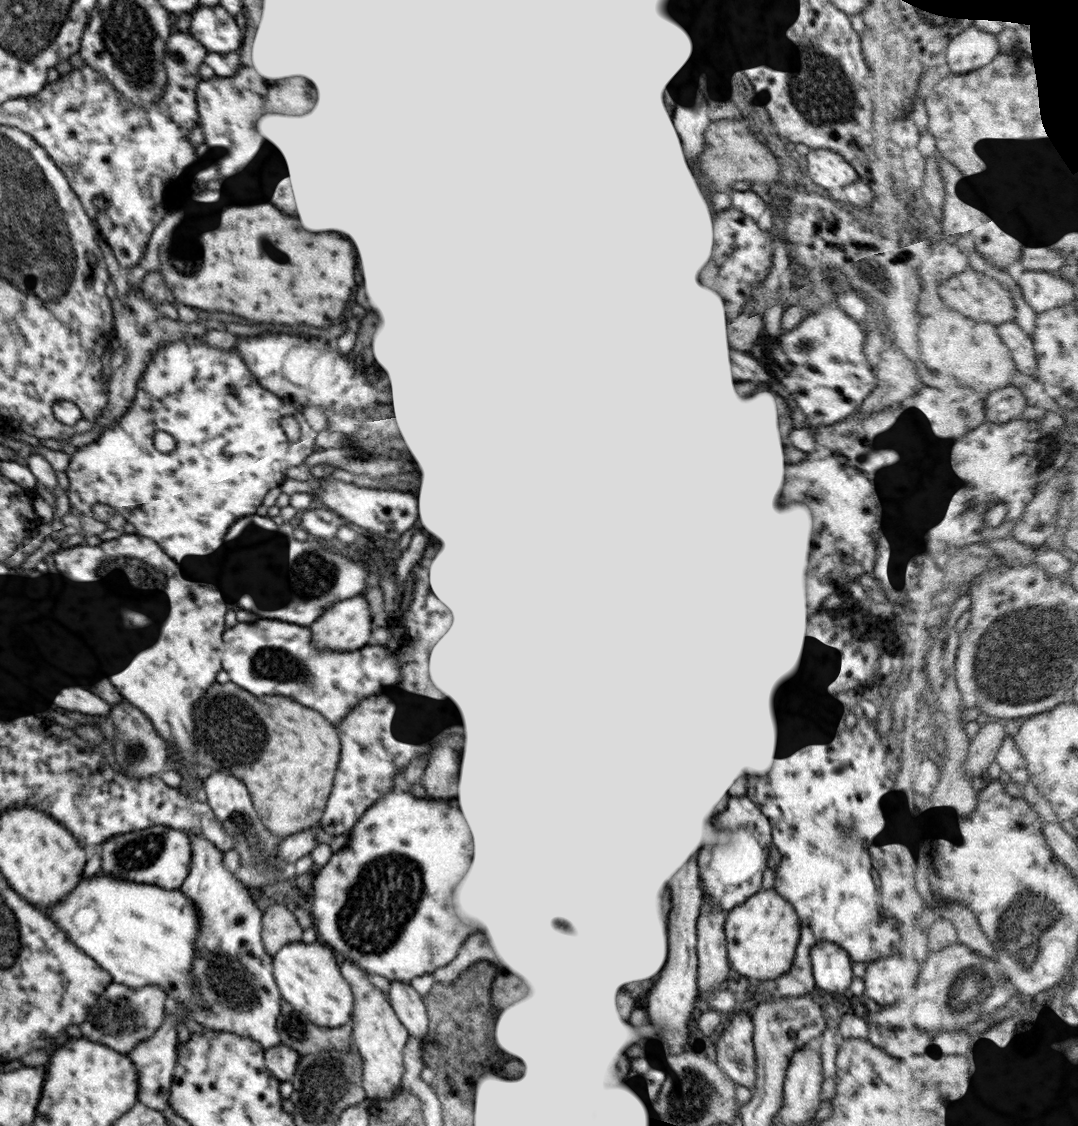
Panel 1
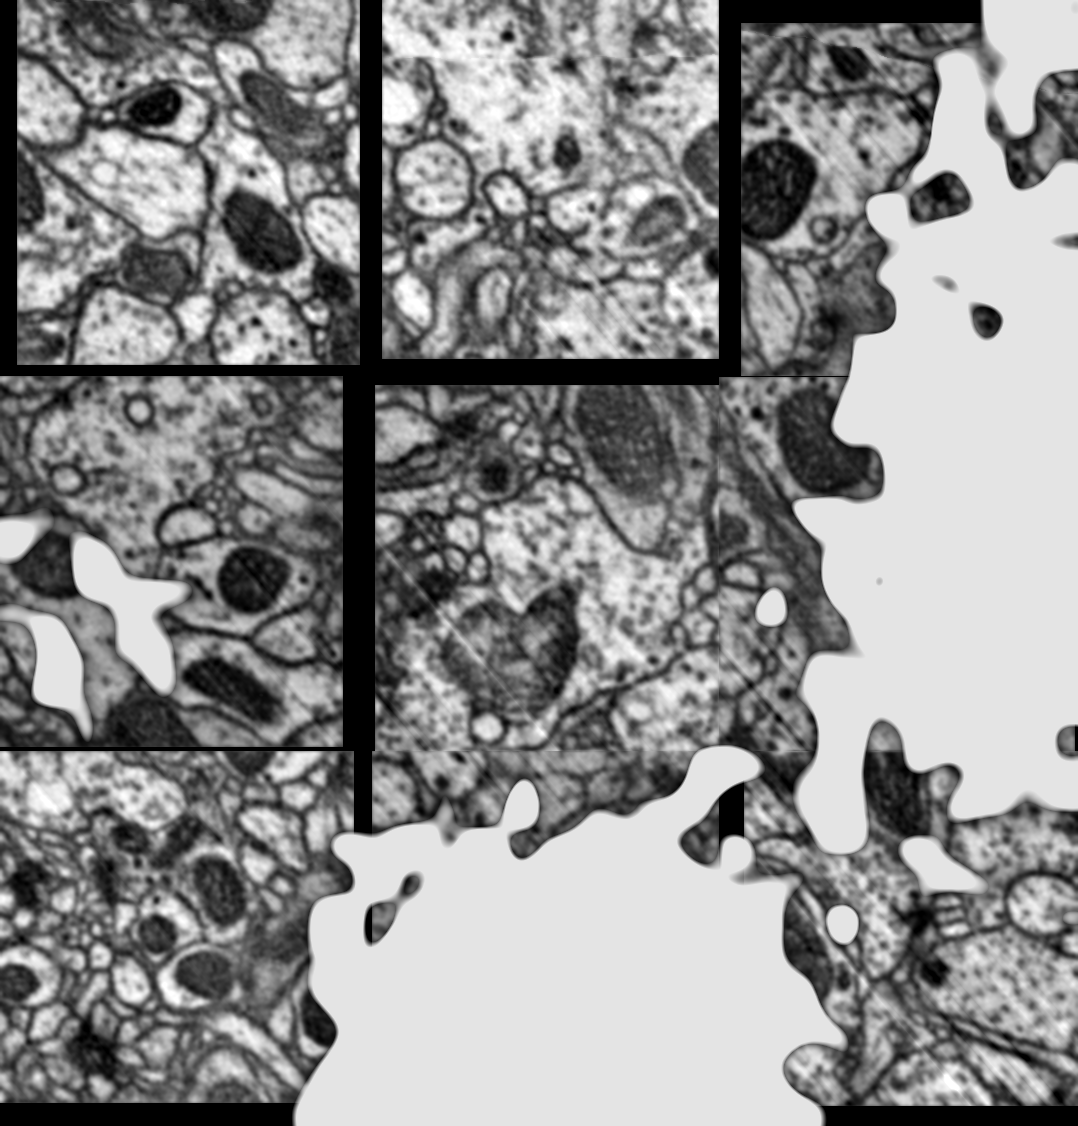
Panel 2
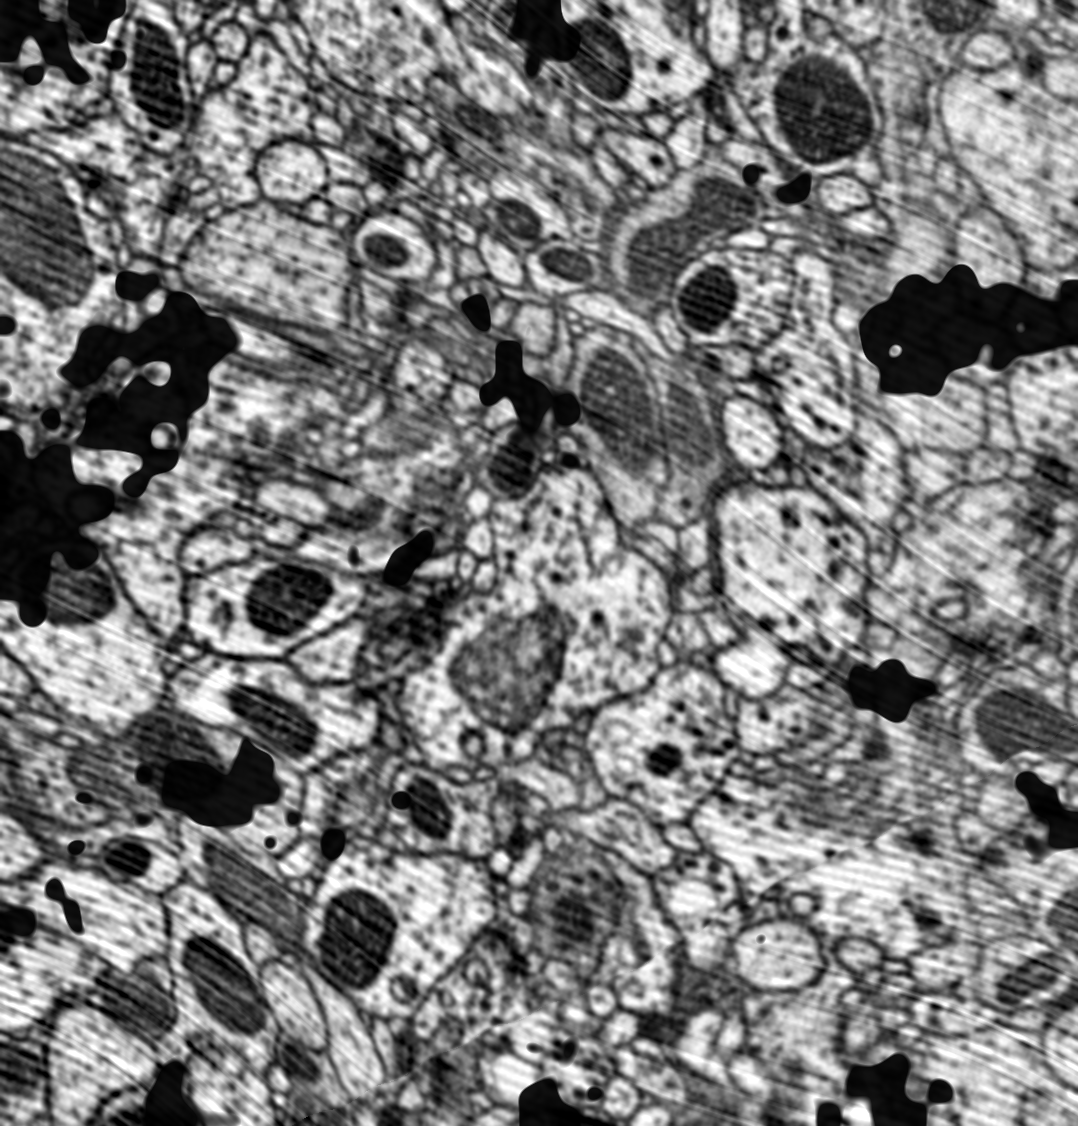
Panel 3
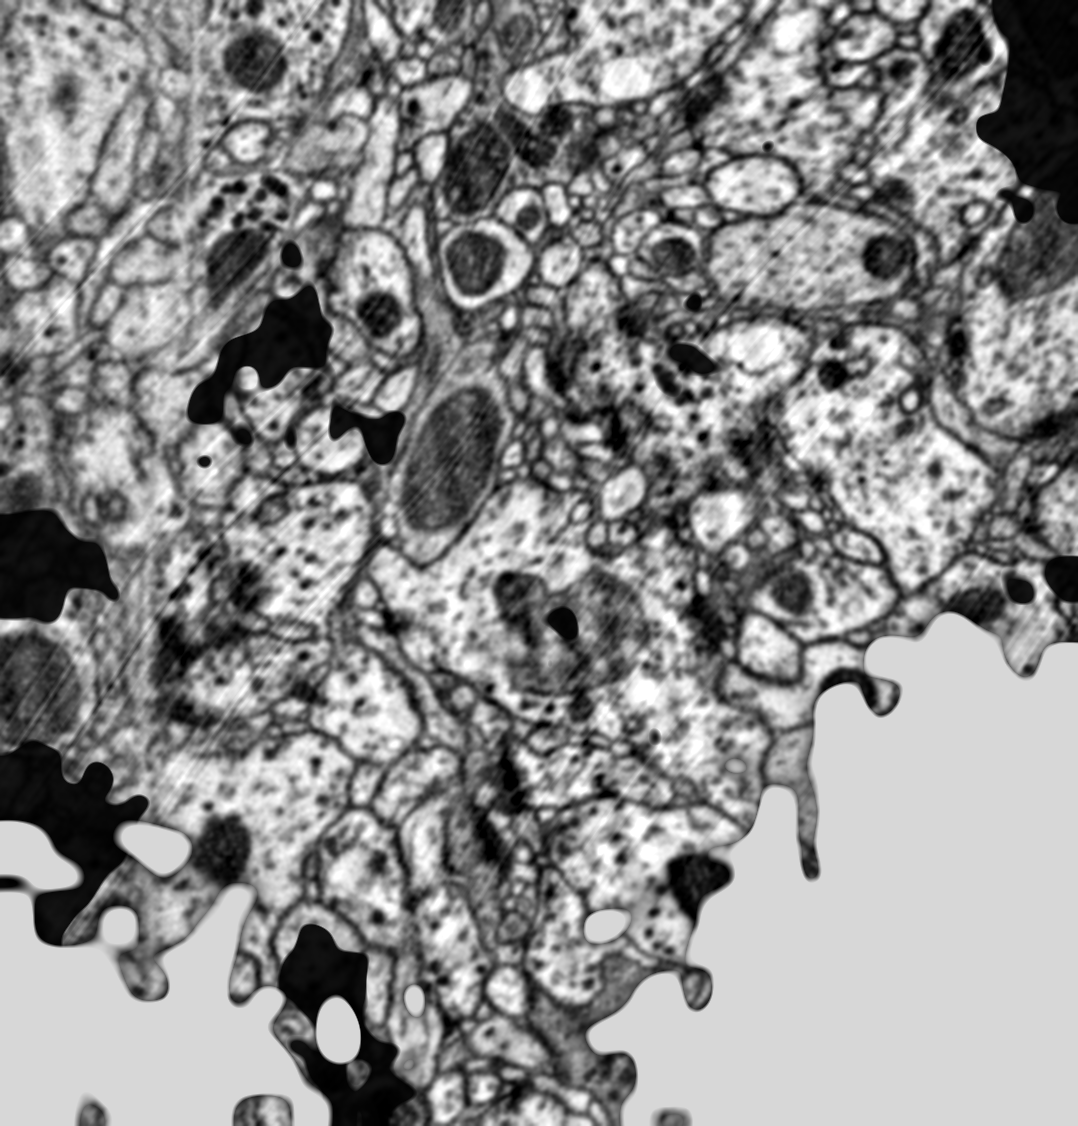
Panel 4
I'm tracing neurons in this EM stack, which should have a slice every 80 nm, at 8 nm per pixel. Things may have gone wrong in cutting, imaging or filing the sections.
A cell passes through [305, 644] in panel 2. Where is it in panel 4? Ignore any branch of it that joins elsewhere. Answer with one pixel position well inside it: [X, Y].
[766, 651]

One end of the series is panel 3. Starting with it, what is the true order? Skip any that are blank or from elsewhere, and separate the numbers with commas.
3, 2, 1, 4

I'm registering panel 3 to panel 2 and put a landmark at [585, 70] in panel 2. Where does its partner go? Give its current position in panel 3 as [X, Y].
[938, 845]

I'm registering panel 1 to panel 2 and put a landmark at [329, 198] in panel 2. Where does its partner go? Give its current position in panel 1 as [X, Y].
[302, 947]

